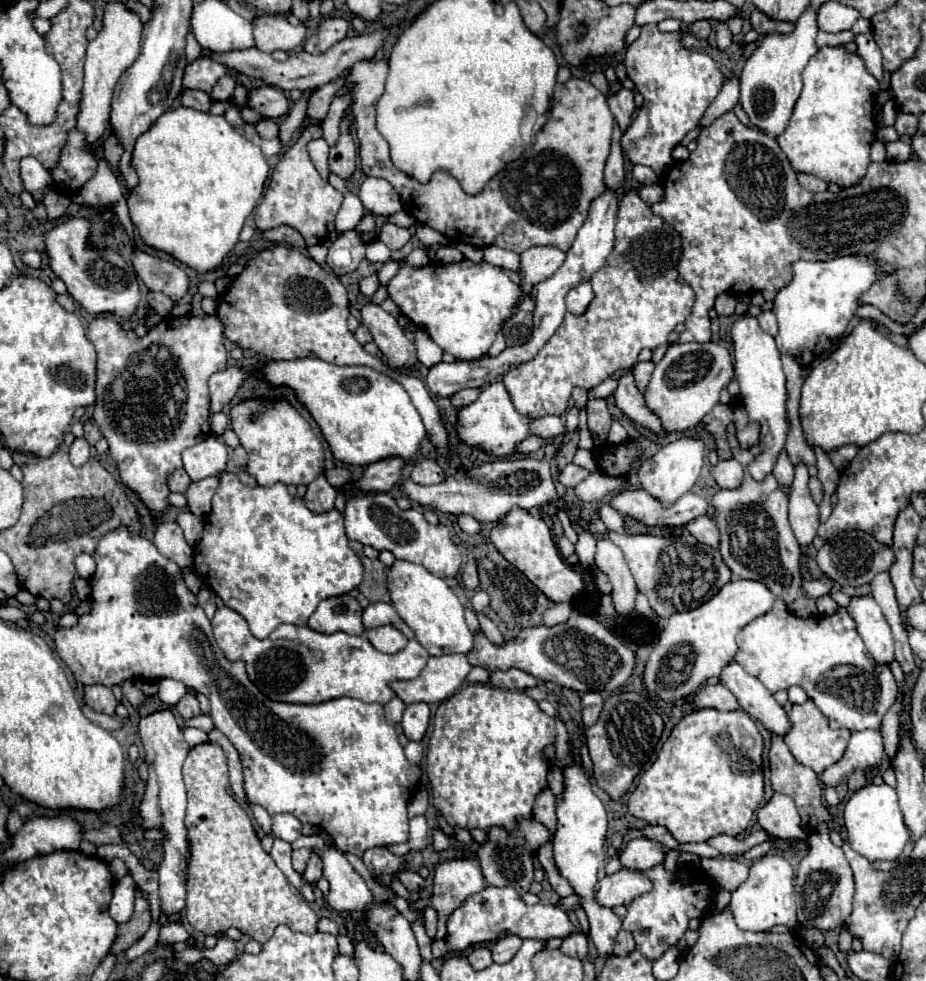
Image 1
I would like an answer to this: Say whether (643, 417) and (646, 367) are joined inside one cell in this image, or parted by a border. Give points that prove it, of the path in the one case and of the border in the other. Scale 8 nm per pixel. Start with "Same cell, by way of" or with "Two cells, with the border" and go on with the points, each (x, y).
Two cells, with the border (632, 373), (635, 383), (637, 384), (637, 387), (640, 390), (642, 390)

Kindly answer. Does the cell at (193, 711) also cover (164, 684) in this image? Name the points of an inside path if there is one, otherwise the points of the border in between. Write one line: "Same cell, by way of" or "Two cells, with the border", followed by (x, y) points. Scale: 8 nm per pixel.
Two cells, with the border (175, 707), (176, 704), (183, 698), (183, 695), (189, 691)

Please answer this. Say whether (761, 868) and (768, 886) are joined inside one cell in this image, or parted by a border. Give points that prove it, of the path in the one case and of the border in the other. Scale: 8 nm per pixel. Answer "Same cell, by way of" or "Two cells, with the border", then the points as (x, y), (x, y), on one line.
Same cell, by way of (772, 875)

